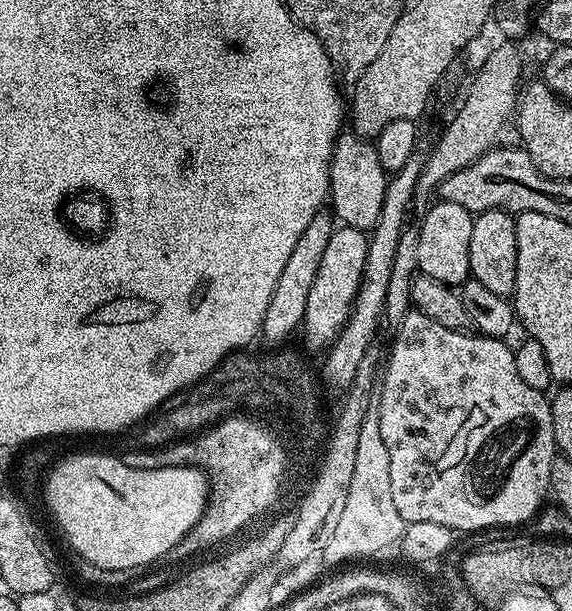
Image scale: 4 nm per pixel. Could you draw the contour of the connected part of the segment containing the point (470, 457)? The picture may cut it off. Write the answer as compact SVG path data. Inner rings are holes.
M413 309L406 314L404 321L400 321L393 334L394 344L390 347L390 360L387 358L384 363L386 376L383 374L380 379L379 425L384 446L388 449L393 504L396 505L397 512L402 516L404 523L444 525L455 533L479 533L478 531L484 530L485 527L514 527L517 523L529 524L547 502L556 448L552 437L552 409L549 398L543 392L532 389L532 385L528 385L520 377L520 372L516 369L514 347L506 339L493 339L491 335L444 329L440 321L432 317L424 317L424 313Z

